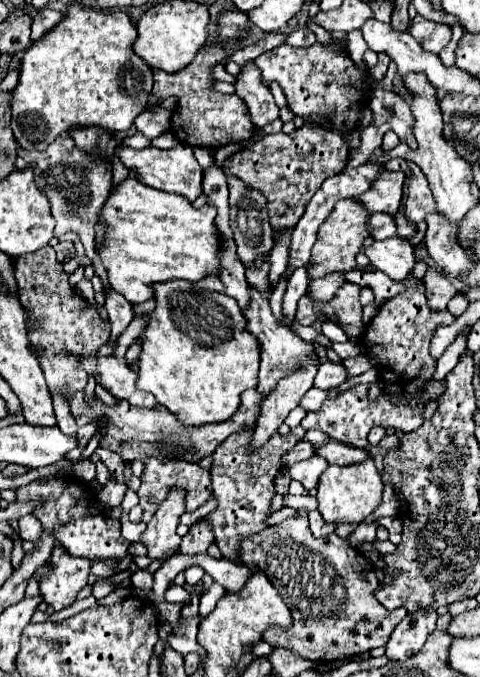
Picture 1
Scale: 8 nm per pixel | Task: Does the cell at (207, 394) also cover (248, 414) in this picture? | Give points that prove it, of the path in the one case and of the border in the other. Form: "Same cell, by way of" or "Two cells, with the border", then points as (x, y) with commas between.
Two cells, with the border (173, 414), (186, 426), (219, 424), (220, 422), (228, 421), (236, 413), (236, 410), (239, 410), (241, 395), (247, 389), (256, 389)

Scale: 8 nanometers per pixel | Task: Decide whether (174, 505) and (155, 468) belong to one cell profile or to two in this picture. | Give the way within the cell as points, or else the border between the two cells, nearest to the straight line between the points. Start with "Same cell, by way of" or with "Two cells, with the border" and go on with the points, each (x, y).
Two cells, with the border (147, 523), (154, 517), (158, 506), (164, 501), (164, 498), (167, 498), (168, 492), (173, 488), (185, 490), (187, 511)

